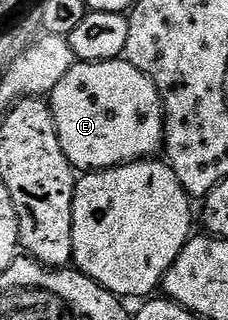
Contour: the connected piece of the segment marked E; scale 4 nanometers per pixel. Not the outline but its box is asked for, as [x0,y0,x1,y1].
[48,58,164,172]

